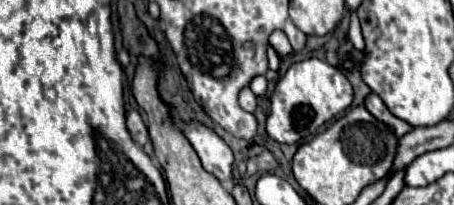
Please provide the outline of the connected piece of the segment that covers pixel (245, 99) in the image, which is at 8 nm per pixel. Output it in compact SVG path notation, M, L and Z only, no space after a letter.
M242 89L242 93L240 93L240 107L244 111L248 111L248 113L256 111L256 95L250 89Z

